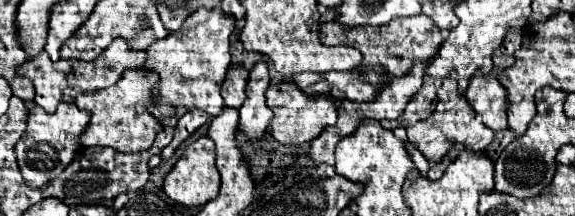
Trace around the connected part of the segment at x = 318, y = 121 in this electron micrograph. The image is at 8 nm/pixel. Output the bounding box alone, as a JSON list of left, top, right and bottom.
[267,84,337,144]

